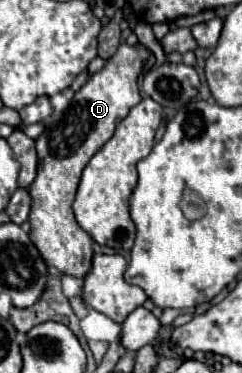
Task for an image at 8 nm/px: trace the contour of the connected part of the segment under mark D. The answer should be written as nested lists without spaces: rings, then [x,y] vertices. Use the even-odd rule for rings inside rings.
[[[121,44],[111,60],[107,60],[105,68],[89,78],[89,82],[75,94],[73,104],[67,110],[67,118],[49,126],[35,140],[37,156],[41,158],[37,168],[37,178],[29,186],[29,194],[33,198],[31,204],[31,242],[37,246],[41,258],[47,266],[57,268],[61,274],[69,274],[75,278],[85,278],[91,270],[93,258],[93,240],[81,230],[77,224],[71,204],[79,186],[79,178],[91,156],[113,136],[115,126],[129,114],[129,110],[141,100],[137,76],[143,68],[143,60],[149,58],[149,50],[139,46]]]

